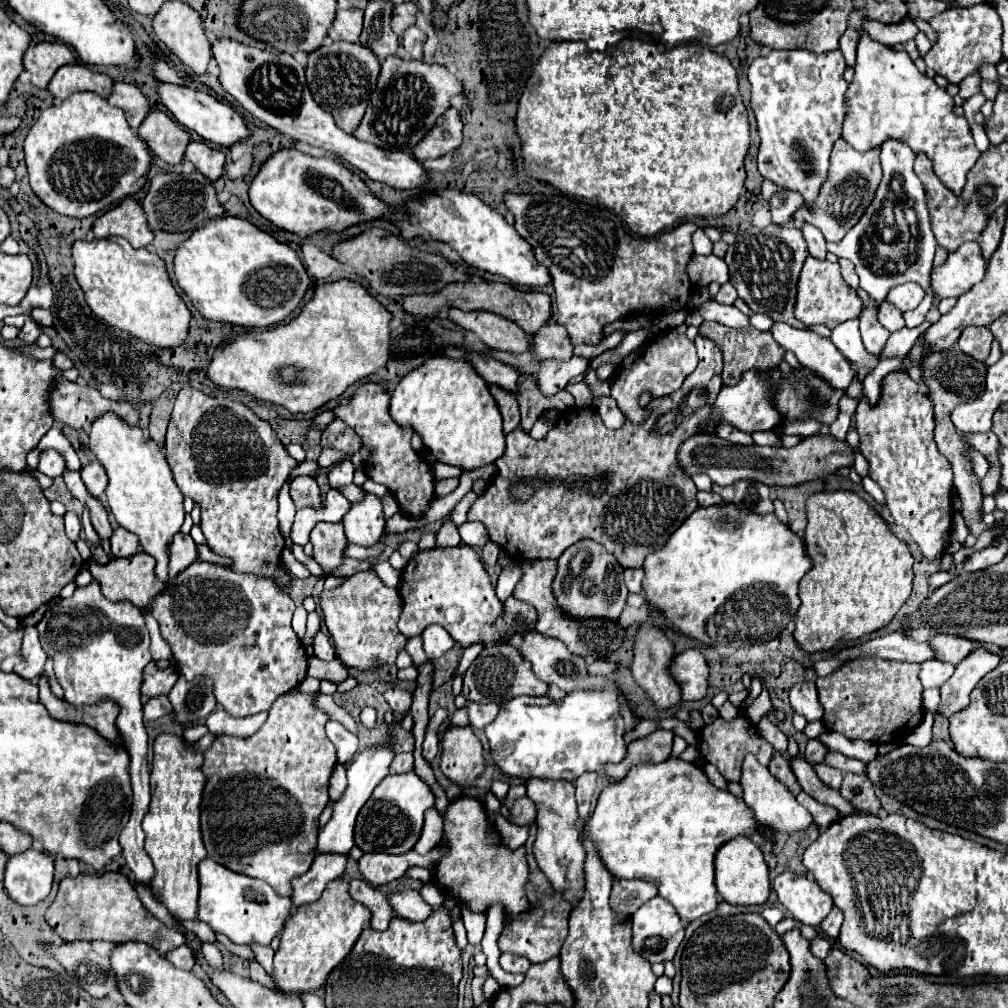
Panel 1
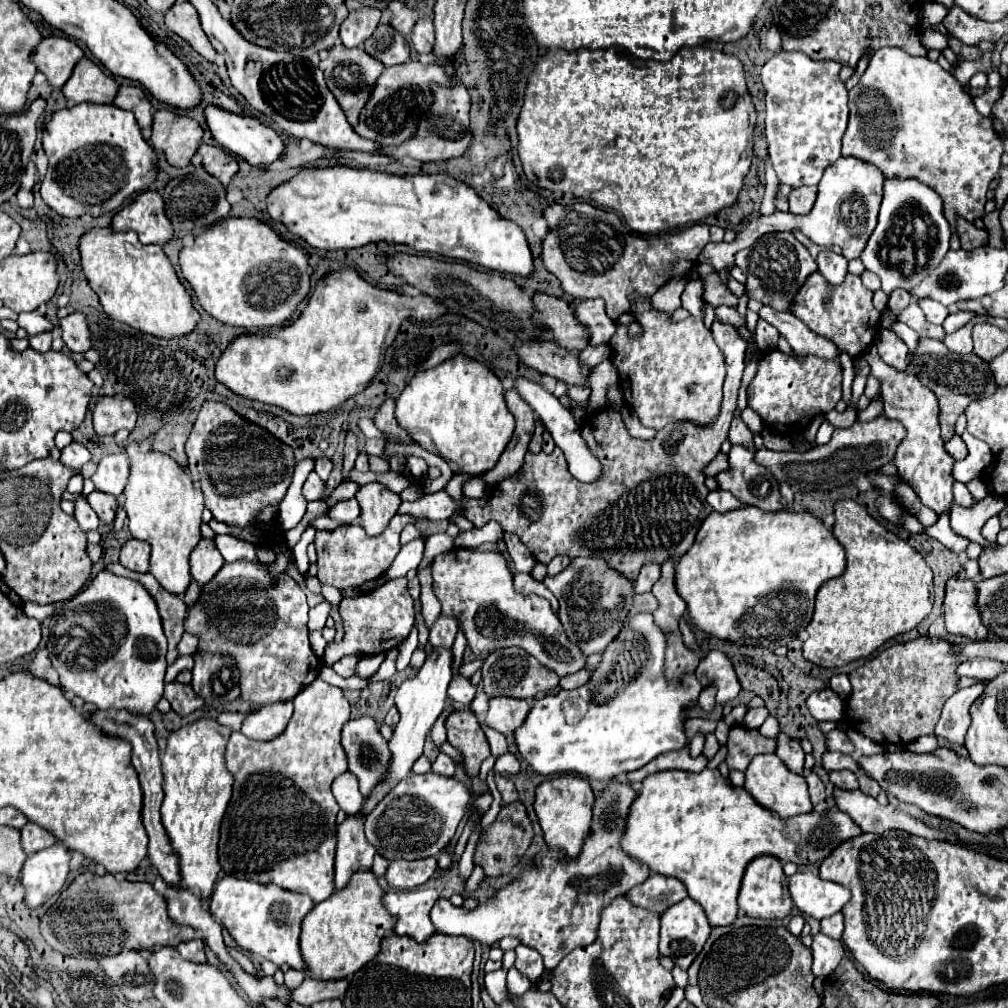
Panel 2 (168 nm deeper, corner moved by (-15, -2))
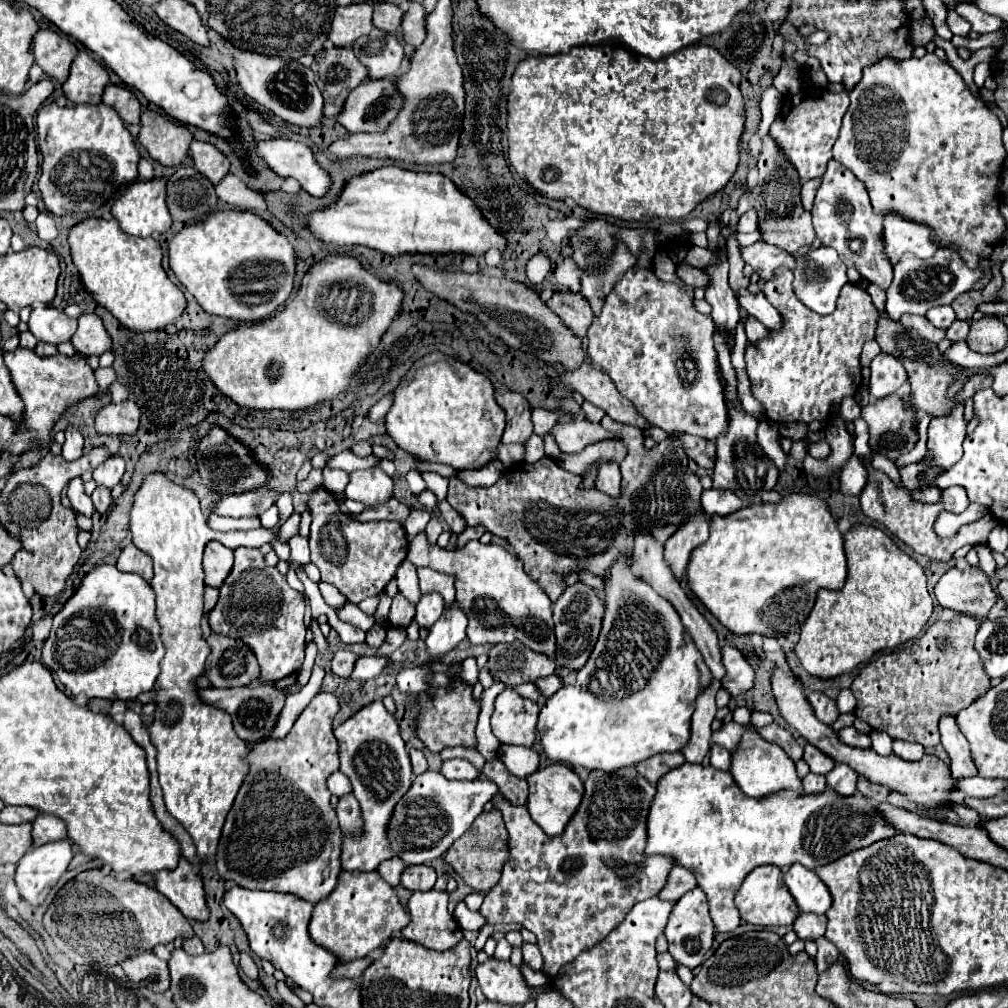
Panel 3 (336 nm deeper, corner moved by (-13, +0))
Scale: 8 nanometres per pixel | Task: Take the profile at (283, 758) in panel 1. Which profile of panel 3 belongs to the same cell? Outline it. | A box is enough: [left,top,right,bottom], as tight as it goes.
[217,692,341,904]

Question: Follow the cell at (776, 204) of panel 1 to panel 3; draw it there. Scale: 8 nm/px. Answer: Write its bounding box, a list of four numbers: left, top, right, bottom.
[801,178,821,210]

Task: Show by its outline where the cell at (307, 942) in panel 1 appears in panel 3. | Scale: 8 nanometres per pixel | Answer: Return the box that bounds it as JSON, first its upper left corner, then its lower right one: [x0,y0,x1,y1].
[309,872,409,962]

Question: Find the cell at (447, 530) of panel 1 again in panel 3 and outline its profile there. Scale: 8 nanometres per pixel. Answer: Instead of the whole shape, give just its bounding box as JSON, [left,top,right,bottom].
[497,392,533,444]

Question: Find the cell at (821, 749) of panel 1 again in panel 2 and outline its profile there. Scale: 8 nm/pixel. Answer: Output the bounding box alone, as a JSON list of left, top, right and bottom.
[827,730,853,754]

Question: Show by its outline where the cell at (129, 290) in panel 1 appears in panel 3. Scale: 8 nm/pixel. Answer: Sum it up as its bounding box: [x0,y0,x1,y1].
[69,218,185,332]

